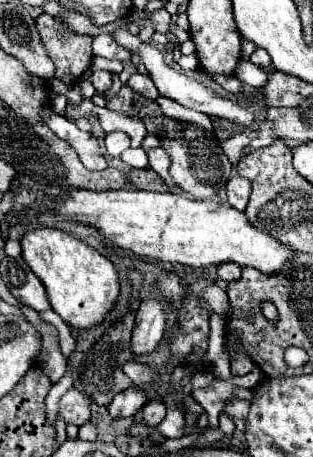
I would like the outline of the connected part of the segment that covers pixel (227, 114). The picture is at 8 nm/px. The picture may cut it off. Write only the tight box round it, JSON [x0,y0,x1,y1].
[112,26,254,126]

